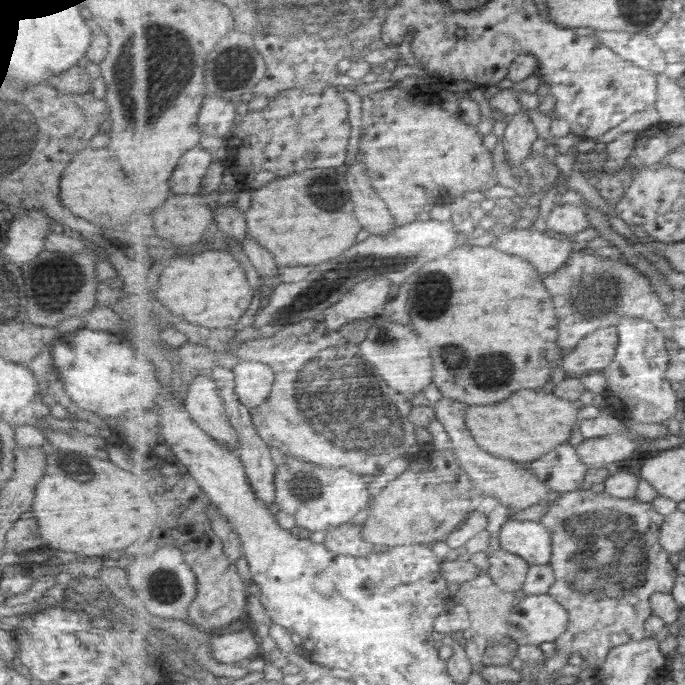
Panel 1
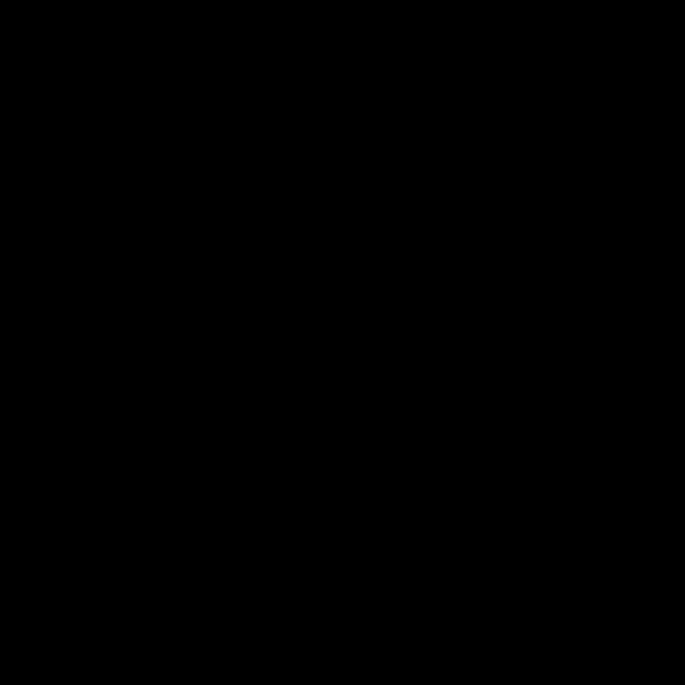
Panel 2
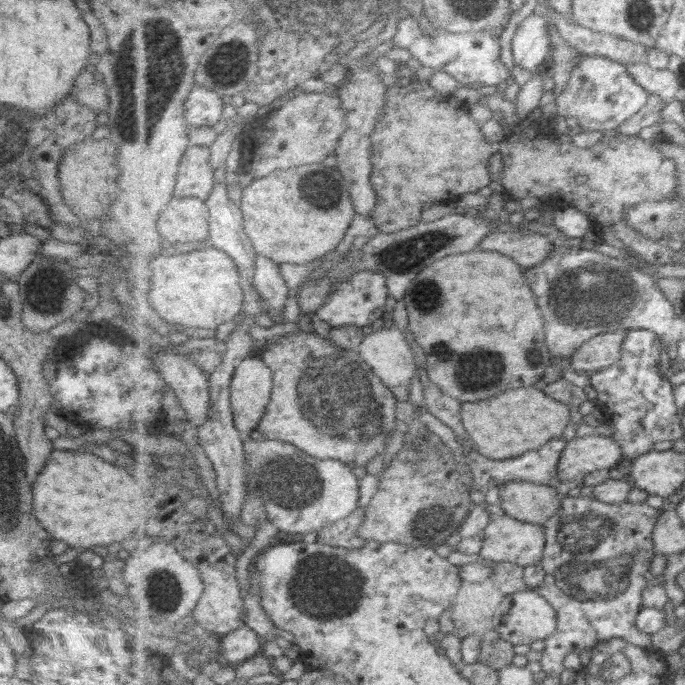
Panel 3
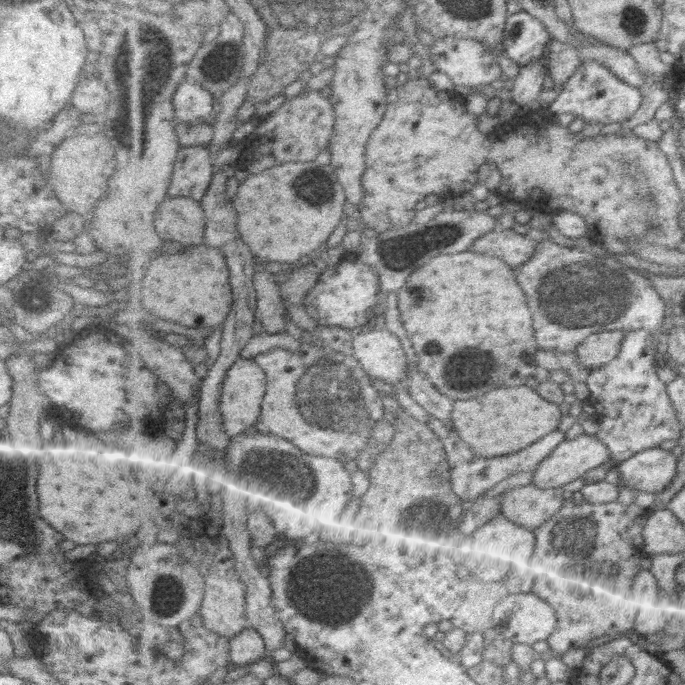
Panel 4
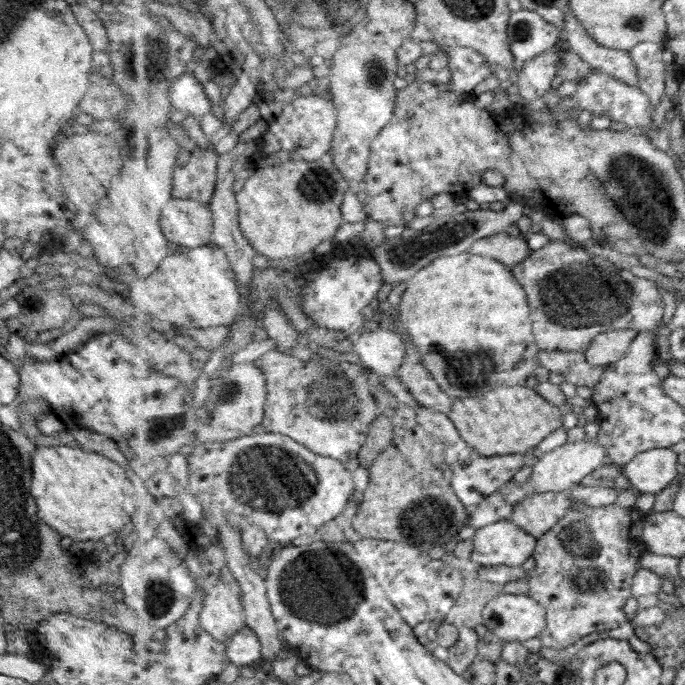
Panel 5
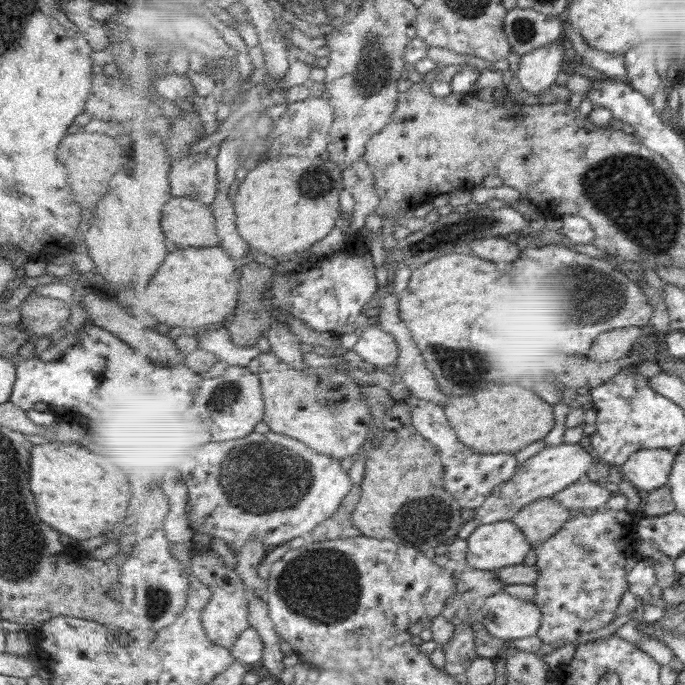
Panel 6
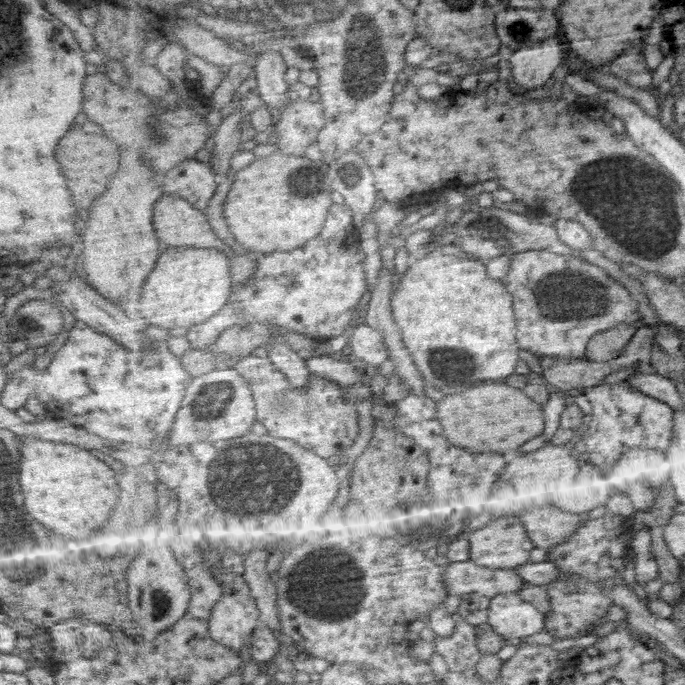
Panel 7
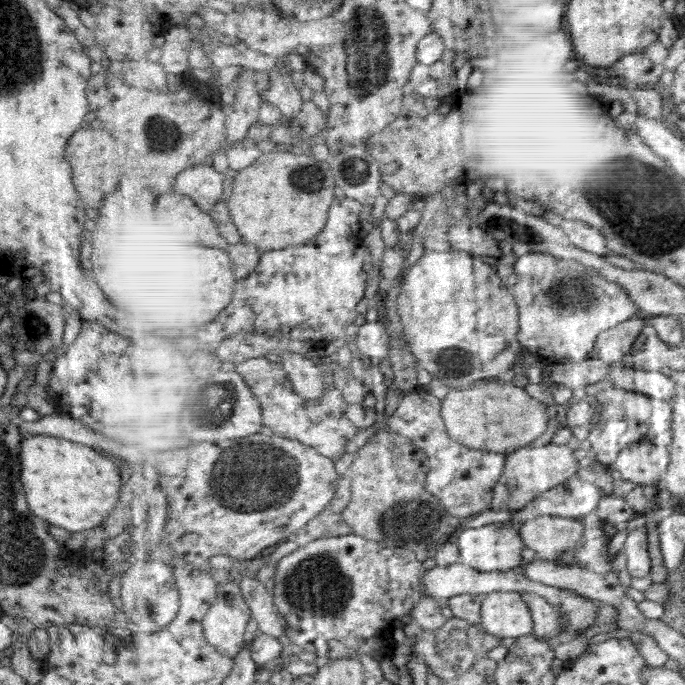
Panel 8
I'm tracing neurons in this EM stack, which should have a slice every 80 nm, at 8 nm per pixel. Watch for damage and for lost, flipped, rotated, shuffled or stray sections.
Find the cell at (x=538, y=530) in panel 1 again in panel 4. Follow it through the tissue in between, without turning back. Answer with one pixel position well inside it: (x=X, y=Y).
(x=502, y=545)

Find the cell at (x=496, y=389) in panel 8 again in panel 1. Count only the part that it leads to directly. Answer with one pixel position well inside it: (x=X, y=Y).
(x=532, y=423)

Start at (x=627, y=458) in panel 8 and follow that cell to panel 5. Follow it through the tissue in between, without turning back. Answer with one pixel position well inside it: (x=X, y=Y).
(x=649, y=473)

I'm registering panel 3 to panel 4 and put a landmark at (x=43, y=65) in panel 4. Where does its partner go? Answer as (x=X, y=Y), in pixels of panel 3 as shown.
(x=48, y=66)

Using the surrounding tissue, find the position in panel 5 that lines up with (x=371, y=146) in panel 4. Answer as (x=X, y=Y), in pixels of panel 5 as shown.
(x=376, y=147)

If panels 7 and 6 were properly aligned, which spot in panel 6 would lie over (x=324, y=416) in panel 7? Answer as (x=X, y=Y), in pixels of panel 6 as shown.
(x=330, y=415)

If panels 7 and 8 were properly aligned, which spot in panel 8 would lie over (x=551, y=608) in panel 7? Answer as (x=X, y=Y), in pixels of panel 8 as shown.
(x=545, y=609)

